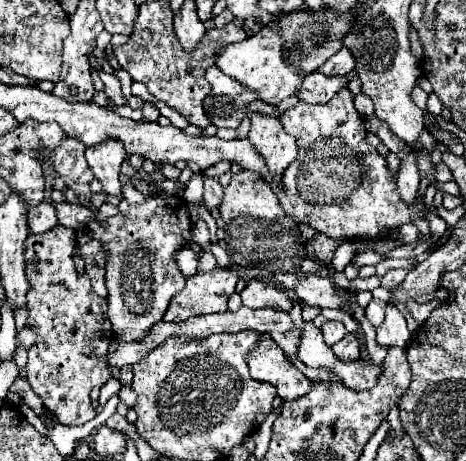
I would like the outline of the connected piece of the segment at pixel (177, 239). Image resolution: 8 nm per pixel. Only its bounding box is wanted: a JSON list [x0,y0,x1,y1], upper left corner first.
[86,178,192,340]

